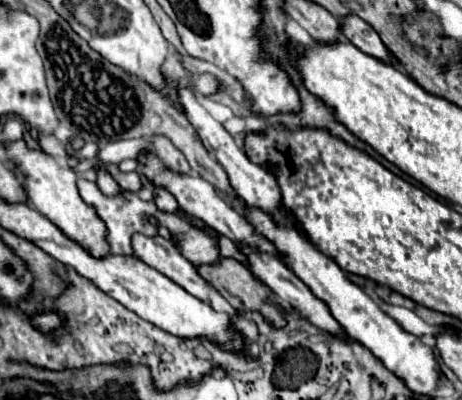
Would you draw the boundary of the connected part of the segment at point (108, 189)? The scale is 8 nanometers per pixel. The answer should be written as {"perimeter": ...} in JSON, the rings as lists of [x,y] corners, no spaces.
{"perimeter":[[[97,169],[97,187],[99,187],[99,191],[103,193],[103,195],[107,195],[107,197],[115,197],[115,195],[119,195],[119,193],[123,193],[123,189],[119,187],[119,183],[113,179],[113,175],[109,173],[109,171],[105,171],[105,169]]]}

